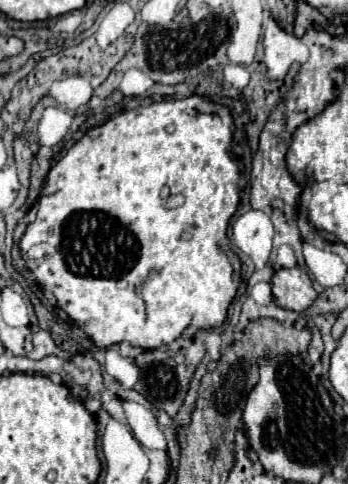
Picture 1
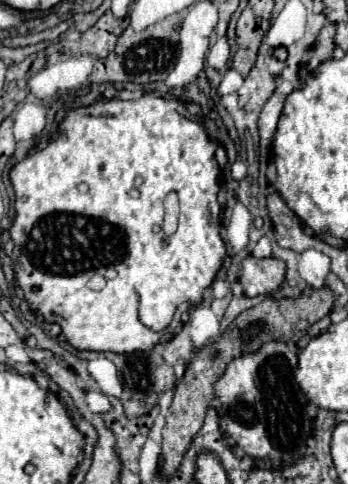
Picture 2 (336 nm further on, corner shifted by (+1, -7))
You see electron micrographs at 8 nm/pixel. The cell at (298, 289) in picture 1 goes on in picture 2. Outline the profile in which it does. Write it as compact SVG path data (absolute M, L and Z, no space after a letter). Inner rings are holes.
M248 255L242 261L240 271L240 283L244 287L246 297L258 297L258 295L272 295L276 293L286 277L286 263L268 257L268 259L256 259Z

